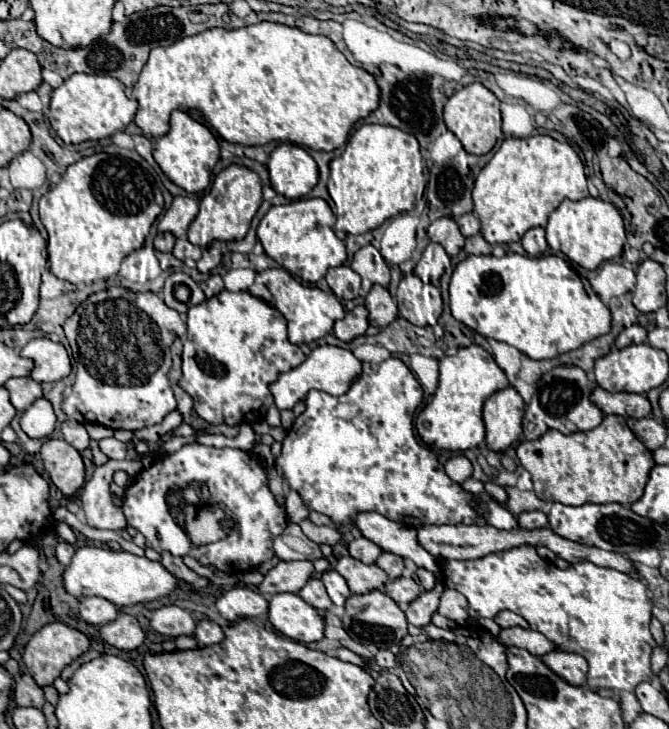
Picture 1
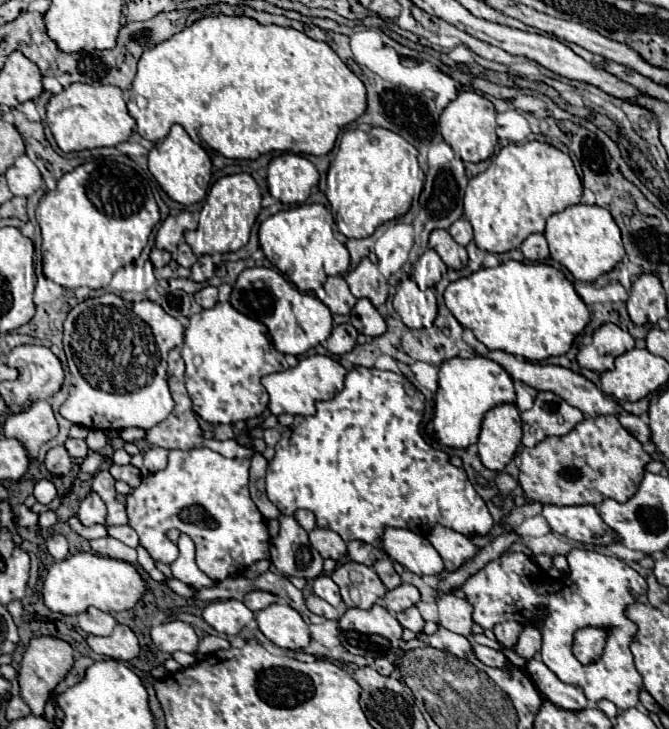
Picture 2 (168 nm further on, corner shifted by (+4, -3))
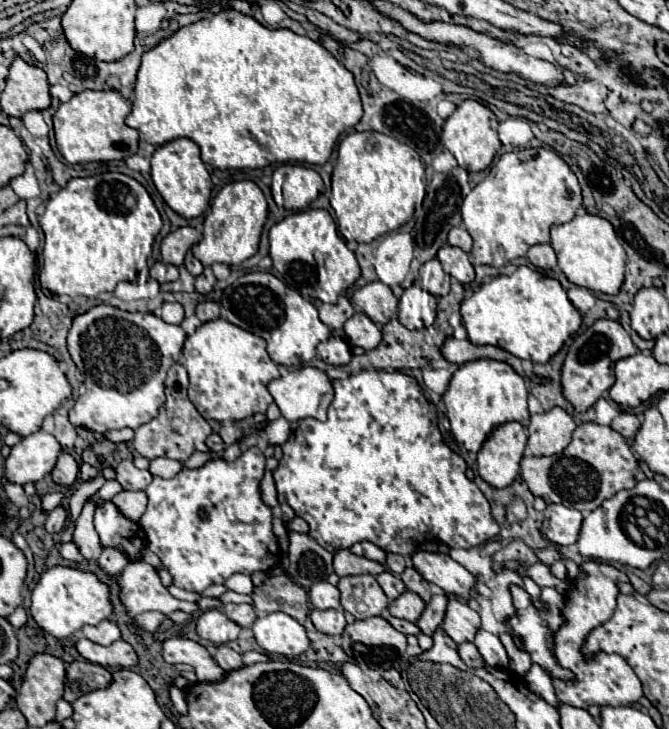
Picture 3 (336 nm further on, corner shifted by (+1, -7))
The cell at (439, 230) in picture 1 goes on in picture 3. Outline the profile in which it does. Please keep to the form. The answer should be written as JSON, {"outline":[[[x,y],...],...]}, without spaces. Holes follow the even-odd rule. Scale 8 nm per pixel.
{"outline":[[[444,244],[438,250],[438,260],[442,262],[444,270],[452,278],[456,278],[460,284],[470,284],[474,280],[474,268],[472,268],[464,250],[460,250],[456,246],[450,246],[450,244]]]}

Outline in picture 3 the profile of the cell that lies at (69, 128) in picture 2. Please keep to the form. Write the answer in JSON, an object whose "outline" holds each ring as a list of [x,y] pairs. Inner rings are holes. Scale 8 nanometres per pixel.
{"outline":[[[84,90],[72,100],[60,104],[54,114],[54,134],[58,152],[70,164],[86,164],[98,160],[124,160],[138,150],[138,130],[126,126],[130,104],[120,92]]]}

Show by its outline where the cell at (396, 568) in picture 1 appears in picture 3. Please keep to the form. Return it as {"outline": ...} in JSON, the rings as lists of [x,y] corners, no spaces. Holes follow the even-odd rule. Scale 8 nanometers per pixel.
{"outline":[[[388,570],[376,574],[376,580],[378,580],[378,584],[380,584],[382,590],[384,590],[384,594],[386,594],[390,600],[394,600],[394,598],[398,598],[402,592],[406,592],[406,586],[404,586],[404,582],[400,580],[400,576],[396,576],[396,574],[388,572]]]}

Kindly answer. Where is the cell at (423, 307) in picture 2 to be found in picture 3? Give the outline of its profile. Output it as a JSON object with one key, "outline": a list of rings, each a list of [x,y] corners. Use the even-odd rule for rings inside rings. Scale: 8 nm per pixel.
{"outline":[[[418,284],[404,290],[398,302],[398,320],[408,330],[422,330],[431,326],[436,319],[437,301]]]}

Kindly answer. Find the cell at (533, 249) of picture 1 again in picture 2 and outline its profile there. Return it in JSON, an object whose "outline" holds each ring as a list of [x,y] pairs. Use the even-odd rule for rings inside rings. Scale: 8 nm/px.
{"outline":[[[531,234],[523,244],[521,244],[521,252],[527,260],[533,262],[545,262],[549,258],[549,248],[547,248],[547,240],[543,234]]]}

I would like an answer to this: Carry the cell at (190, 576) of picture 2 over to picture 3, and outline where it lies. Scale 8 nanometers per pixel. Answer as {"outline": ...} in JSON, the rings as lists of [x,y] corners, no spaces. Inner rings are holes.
{"outline":[[[234,574],[234,576],[230,576],[230,578],[224,582],[224,586],[226,586],[228,590],[240,592],[240,594],[250,594],[252,588],[254,588],[252,578],[250,578],[248,574]]]}

